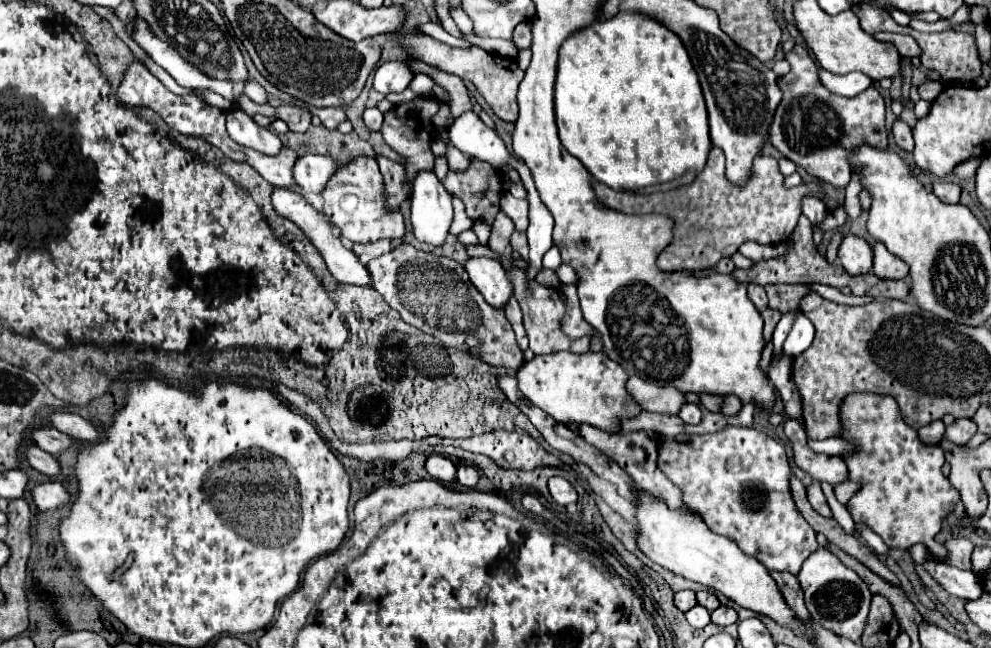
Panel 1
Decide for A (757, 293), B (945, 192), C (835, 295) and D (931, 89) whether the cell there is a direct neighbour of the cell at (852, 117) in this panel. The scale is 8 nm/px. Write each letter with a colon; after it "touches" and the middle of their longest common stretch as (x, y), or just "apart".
A: apart
B: apart
C: apart
D: apart

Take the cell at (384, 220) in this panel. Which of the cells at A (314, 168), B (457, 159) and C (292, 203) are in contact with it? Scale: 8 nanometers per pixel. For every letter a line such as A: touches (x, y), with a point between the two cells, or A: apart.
A: touches (324, 187)
B: apart
C: touches (327, 220)

